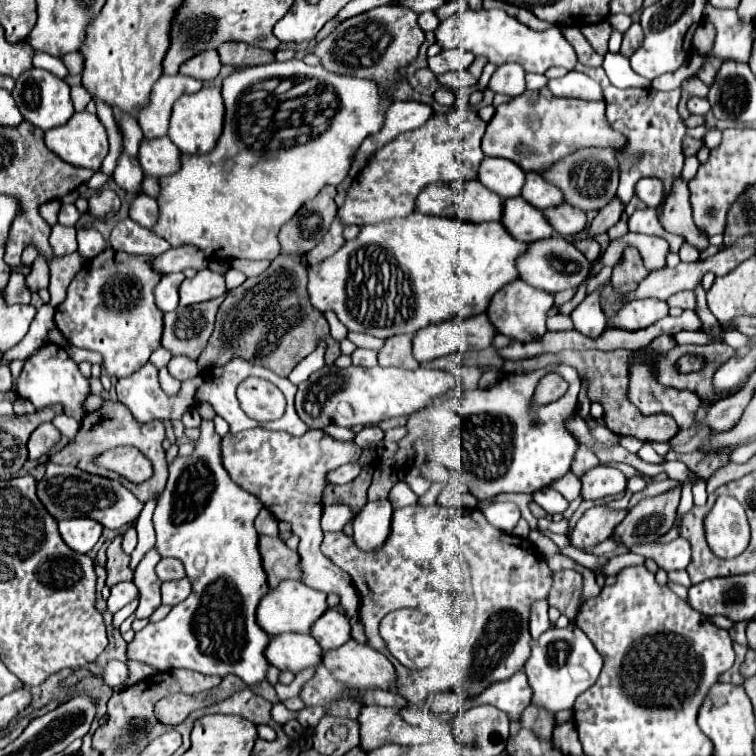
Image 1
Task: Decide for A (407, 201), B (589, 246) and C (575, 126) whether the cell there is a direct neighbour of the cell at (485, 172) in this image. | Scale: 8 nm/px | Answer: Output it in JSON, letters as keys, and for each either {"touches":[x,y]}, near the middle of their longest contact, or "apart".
{"A":{"touches":[479,167]},"B":"apart","C":{"touches":[508,160]}}

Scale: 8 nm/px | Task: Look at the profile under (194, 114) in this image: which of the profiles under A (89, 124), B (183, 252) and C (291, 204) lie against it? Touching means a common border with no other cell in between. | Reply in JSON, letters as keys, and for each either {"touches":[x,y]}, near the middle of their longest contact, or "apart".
{"A":"apart","B":"apart","C":{"touches":[222,129]}}

